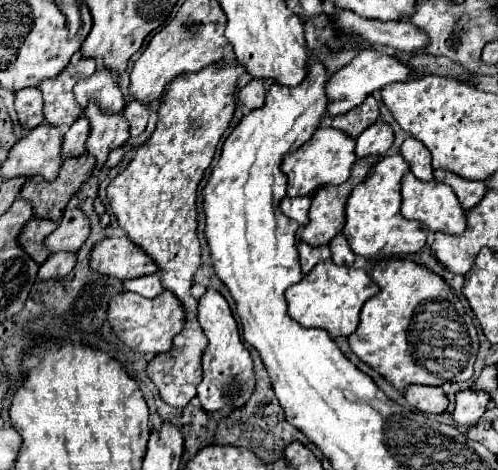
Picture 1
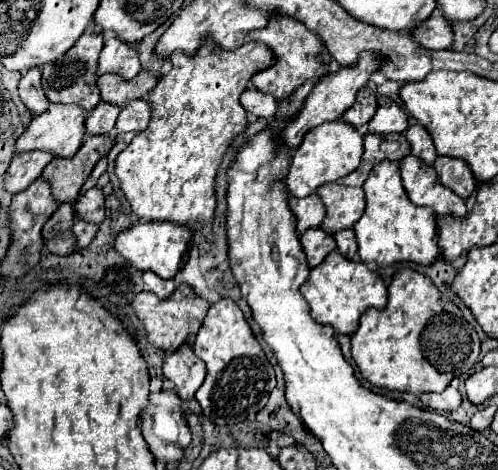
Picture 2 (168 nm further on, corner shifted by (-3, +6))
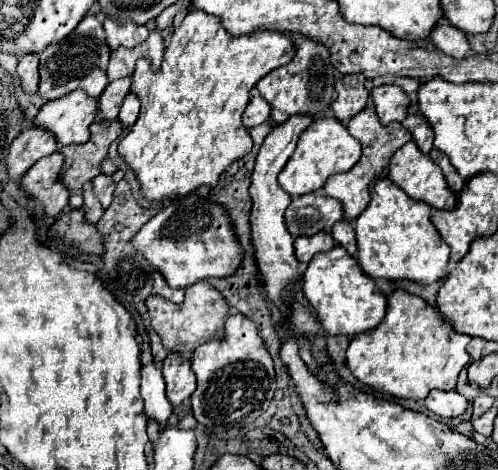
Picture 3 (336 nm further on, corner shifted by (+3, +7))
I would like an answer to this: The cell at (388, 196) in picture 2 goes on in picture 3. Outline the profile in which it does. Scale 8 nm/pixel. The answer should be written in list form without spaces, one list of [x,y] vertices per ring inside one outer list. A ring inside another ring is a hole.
[[[388,177],[374,179],[370,183],[370,203],[356,219],[356,233],[350,221],[338,221],[332,227],[332,237],[352,257],[356,257],[358,239],[358,265],[372,279],[412,279],[418,283],[434,283],[446,275],[446,263],[450,247],[436,233],[430,221],[432,207],[426,203],[414,203],[394,181]]]

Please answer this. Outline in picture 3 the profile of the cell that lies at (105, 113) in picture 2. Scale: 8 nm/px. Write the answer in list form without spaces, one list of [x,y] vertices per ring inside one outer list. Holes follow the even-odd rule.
[[[130,77],[108,83],[104,93],[98,97],[98,113],[102,119],[116,119],[124,97],[130,93]]]

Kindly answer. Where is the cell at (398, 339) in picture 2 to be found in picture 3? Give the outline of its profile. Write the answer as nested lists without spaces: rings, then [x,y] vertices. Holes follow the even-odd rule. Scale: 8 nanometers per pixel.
[[[398,287],[388,295],[388,309],[382,323],[350,341],[346,363],[360,383],[370,385],[380,393],[412,401],[428,395],[424,399],[428,411],[440,417],[456,417],[466,411],[468,401],[458,391],[450,389],[454,389],[462,367],[470,363],[470,355],[466,351],[470,339],[470,335],[458,333],[450,327],[436,307]]]

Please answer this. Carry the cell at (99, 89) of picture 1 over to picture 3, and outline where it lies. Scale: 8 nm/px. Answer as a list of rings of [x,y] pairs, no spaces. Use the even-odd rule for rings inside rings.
[[[104,19],[104,33],[106,33],[106,45],[112,51],[118,47],[140,45],[150,35],[146,25],[136,25],[132,21],[114,21],[114,19]]]

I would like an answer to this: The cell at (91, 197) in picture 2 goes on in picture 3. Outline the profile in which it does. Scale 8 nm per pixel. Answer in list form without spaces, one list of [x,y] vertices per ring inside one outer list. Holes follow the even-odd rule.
[[[98,175],[98,177],[94,177],[94,181],[92,181],[92,189],[94,189],[94,193],[96,193],[96,197],[98,197],[102,209],[106,209],[106,207],[110,205],[114,187],[116,187],[116,183],[112,183],[110,177],[106,177],[106,175]]]

